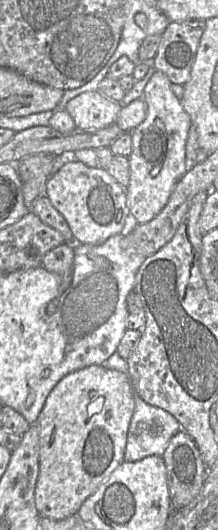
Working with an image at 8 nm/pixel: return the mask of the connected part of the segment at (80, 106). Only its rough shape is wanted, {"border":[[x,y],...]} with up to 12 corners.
{"border":[[99,91],[71,99],[77,129],[114,124],[122,106]]}

